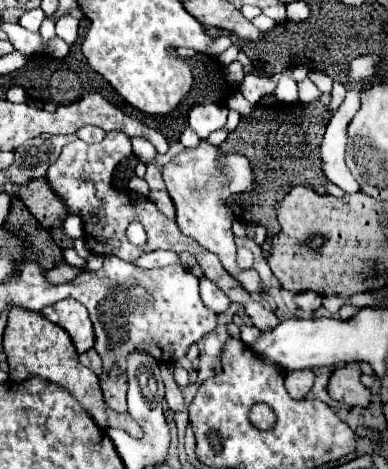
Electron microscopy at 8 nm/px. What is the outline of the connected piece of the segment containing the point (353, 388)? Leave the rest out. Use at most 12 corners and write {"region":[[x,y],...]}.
{"region":[[359,363],[337,367],[329,395],[351,407],[367,407],[371,391]]}

